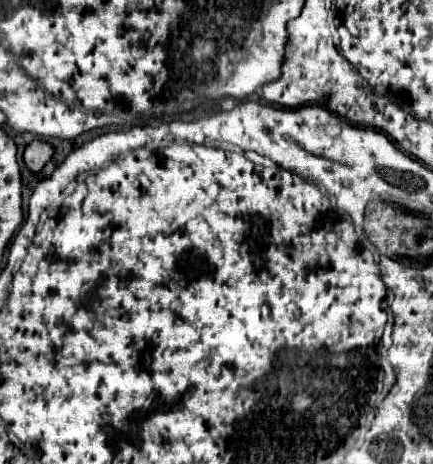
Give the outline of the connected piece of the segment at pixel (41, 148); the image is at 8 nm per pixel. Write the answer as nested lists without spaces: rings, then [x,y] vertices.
[[[33,140],[27,146],[23,158],[25,158],[25,164],[27,164],[27,168],[31,172],[39,172],[51,160],[53,152],[55,152],[55,148],[49,142],[45,142],[45,140]]]

